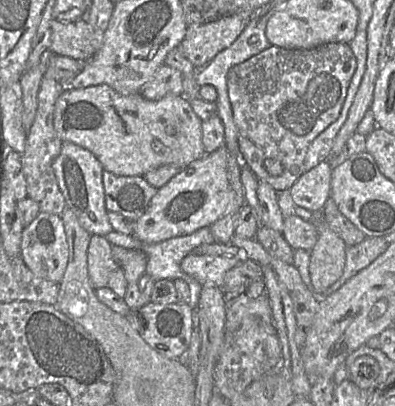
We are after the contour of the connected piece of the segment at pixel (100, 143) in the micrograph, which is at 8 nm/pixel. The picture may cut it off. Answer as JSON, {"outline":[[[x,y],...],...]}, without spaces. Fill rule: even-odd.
{"outline":[[[106,84],[89,86],[80,89],[67,89],[57,99],[54,110],[54,128],[63,142],[72,142],[92,152],[104,170],[117,176],[144,176],[147,172],[164,165],[176,165],[185,168],[195,160],[206,155],[202,143],[202,123],[203,121],[195,114],[190,103],[182,98],[181,95],[169,95],[160,100],[152,101],[144,98],[141,93],[122,95]]]}

